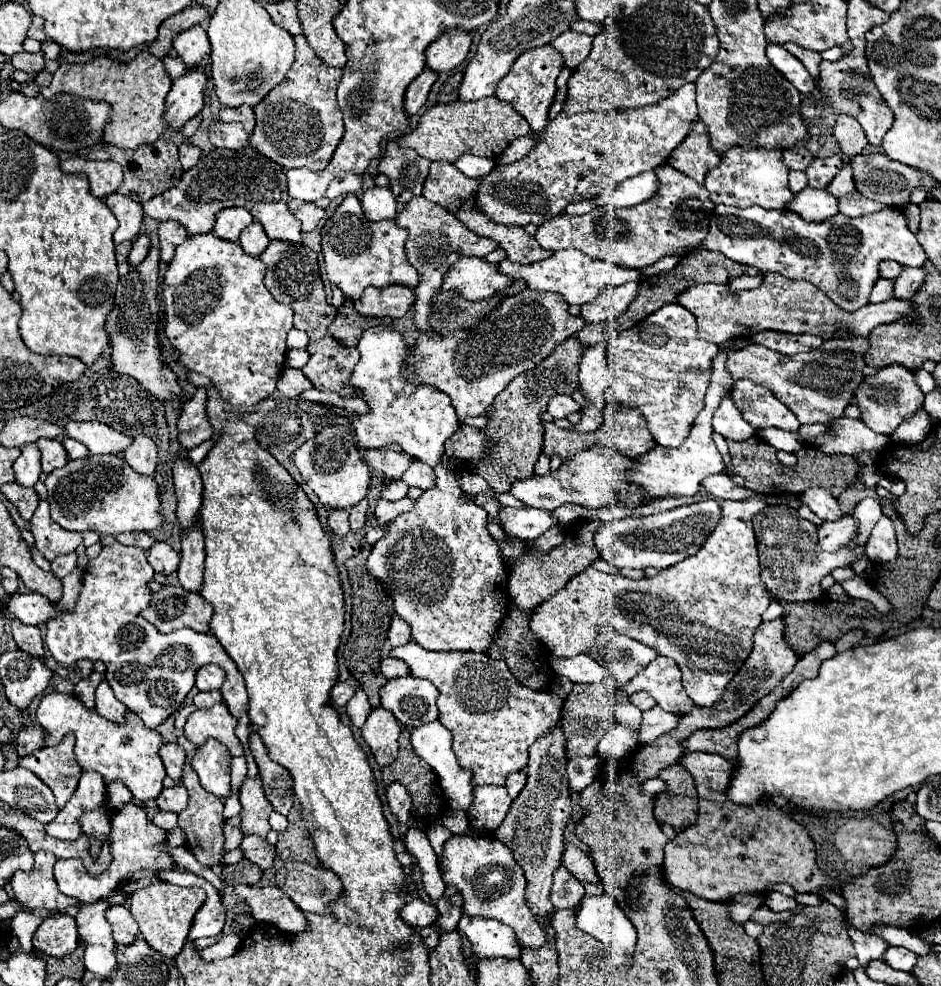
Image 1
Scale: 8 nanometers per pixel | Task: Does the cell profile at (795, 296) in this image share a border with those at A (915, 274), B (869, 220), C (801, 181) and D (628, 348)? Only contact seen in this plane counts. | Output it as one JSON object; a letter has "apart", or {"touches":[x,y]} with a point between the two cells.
{"A":{"touches":[902,298]},"B":{"touches":[818,289]},"C":"apart","D":{"touches":[697,324]}}

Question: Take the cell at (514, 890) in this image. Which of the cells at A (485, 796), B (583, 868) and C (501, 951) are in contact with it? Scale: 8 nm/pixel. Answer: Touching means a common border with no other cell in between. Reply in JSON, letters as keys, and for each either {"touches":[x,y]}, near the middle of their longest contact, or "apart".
{"A":{"touches":[485,836]},"B":"apart","C":{"touches":[499,922]}}

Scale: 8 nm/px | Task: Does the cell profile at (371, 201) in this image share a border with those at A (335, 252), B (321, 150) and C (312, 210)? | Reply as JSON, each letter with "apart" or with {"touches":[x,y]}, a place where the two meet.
{"A":{"touches":[371,219]},"B":"apart","C":"apart"}

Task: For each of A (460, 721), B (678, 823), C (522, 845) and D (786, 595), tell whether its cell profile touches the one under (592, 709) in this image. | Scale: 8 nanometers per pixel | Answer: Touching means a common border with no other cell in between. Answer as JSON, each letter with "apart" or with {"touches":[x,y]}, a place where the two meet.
{"A":{"touches":[561,712]},"B":"apart","C":{"touches":[566,740]},"D":"apart"}

